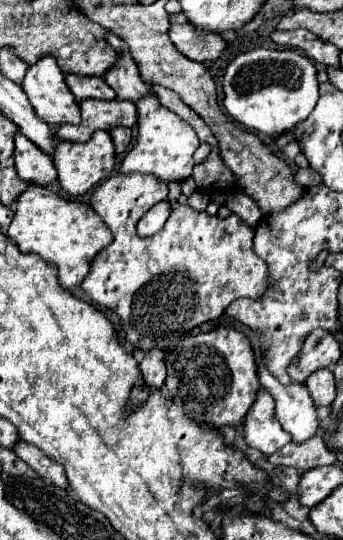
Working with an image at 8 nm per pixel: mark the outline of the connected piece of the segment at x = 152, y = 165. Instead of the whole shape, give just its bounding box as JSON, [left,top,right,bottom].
[120,92,200,184]

